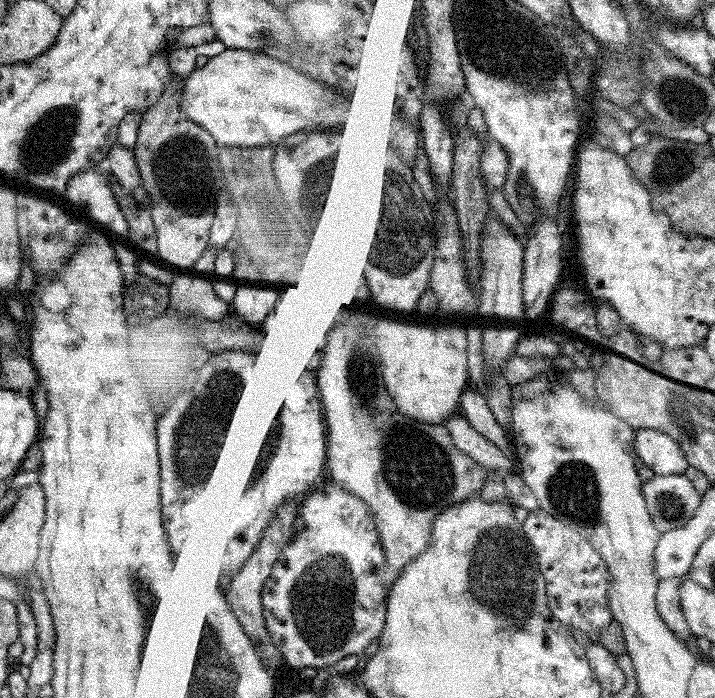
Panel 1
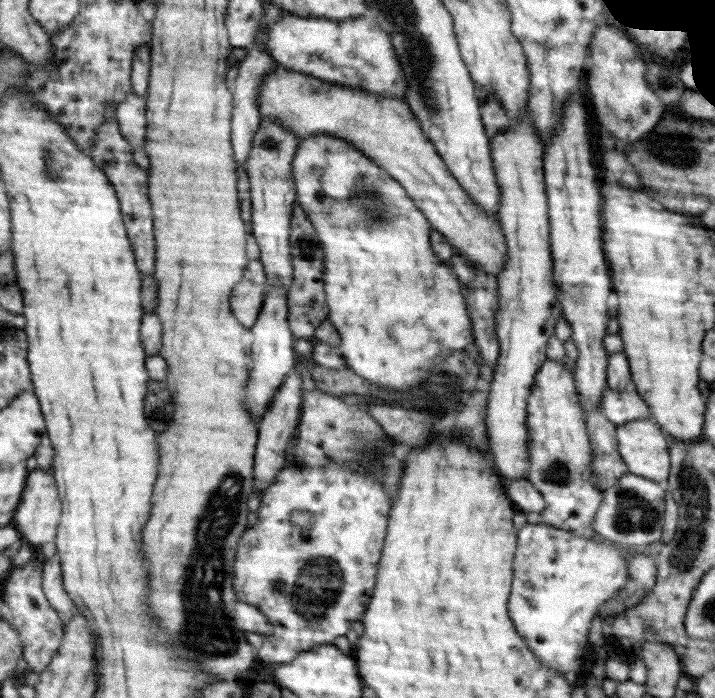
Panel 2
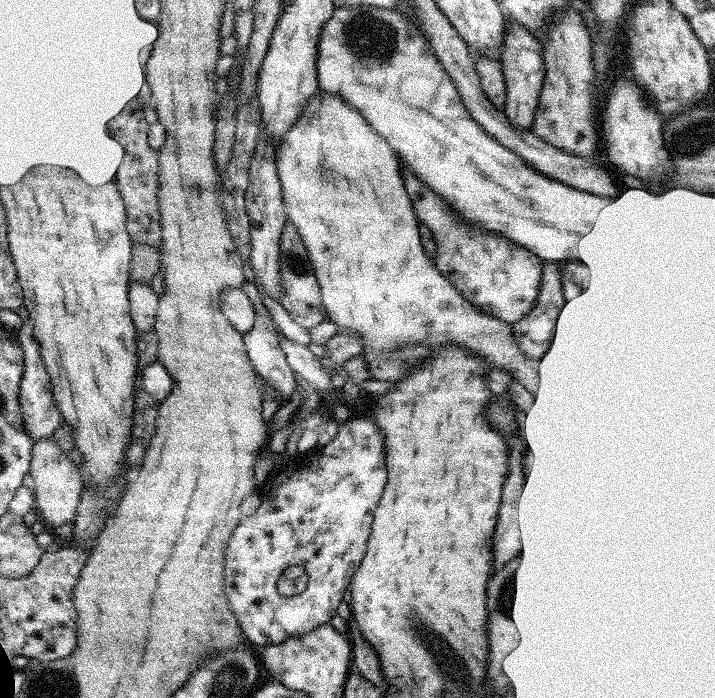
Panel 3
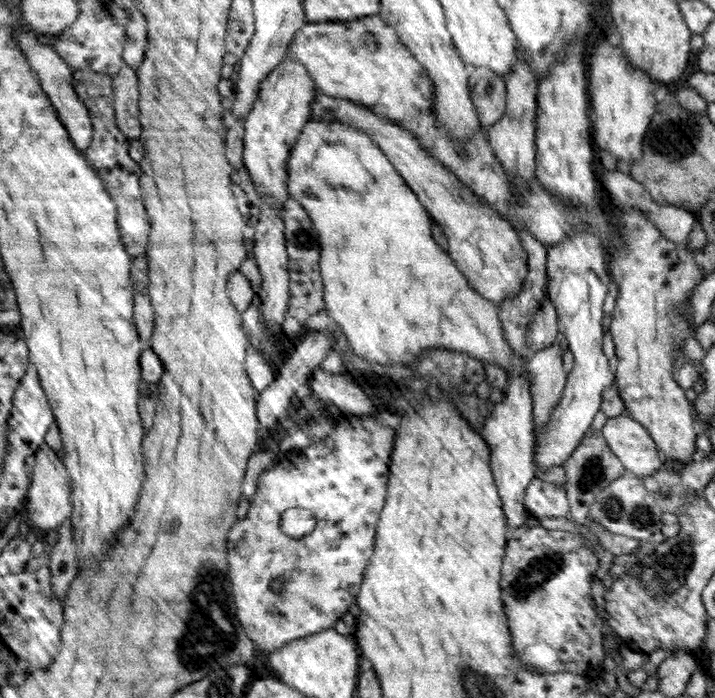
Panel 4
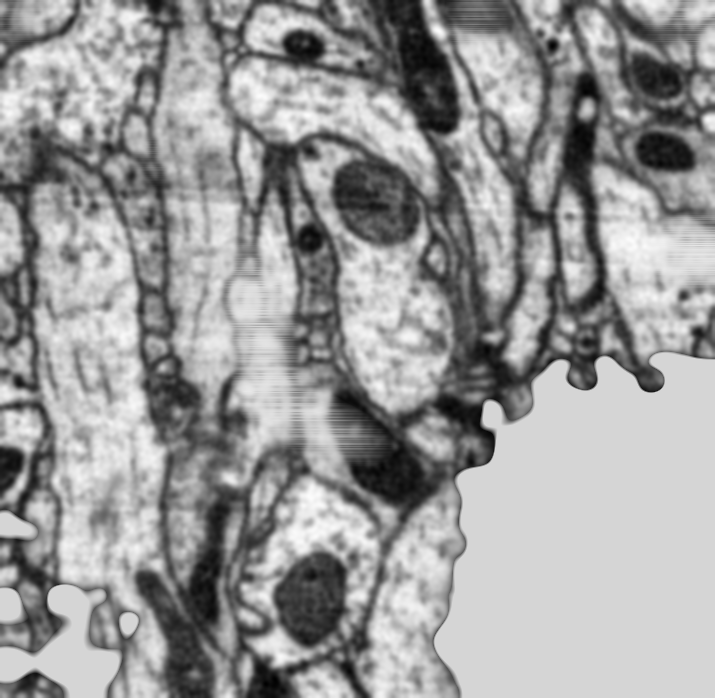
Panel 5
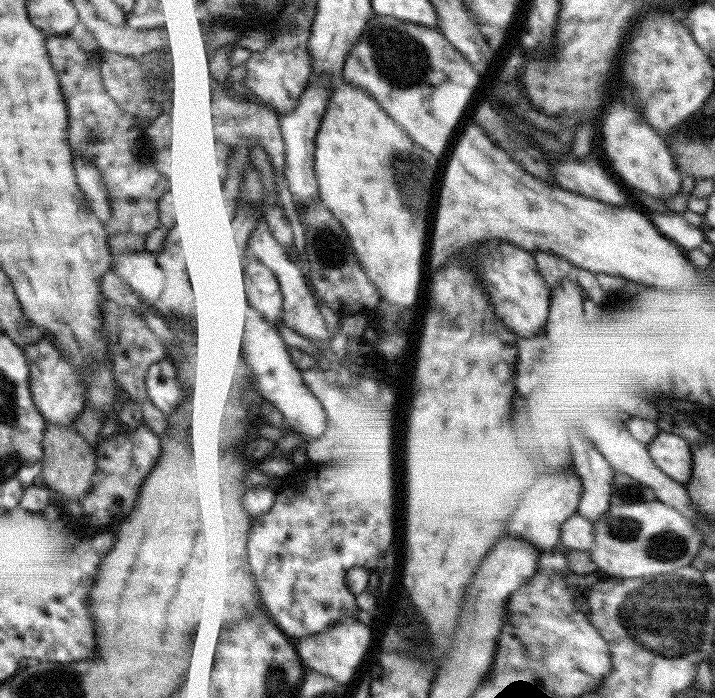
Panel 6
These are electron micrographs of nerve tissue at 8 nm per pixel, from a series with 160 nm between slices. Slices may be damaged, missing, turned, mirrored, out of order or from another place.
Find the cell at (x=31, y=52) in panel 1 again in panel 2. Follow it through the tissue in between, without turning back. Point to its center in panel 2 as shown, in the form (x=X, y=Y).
(x=56, y=7)

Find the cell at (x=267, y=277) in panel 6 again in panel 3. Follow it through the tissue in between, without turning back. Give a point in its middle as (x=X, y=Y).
(x=238, y=308)

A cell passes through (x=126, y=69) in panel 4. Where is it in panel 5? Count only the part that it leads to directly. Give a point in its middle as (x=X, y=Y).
(x=138, y=140)

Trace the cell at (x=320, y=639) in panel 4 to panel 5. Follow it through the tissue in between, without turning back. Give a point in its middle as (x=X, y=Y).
(x=329, y=690)

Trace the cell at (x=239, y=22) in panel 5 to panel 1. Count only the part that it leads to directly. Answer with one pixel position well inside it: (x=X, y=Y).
(x=31, y=129)

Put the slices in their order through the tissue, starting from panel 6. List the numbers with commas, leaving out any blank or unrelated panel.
6, 3, 4, 2, 5, 1

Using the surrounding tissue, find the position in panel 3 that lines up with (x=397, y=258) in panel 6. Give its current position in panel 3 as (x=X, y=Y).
(x=354, y=263)

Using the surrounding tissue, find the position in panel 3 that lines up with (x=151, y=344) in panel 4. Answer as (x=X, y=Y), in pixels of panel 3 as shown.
(x=157, y=353)

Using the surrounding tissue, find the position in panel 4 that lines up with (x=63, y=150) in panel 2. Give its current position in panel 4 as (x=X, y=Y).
(x=57, y=154)

